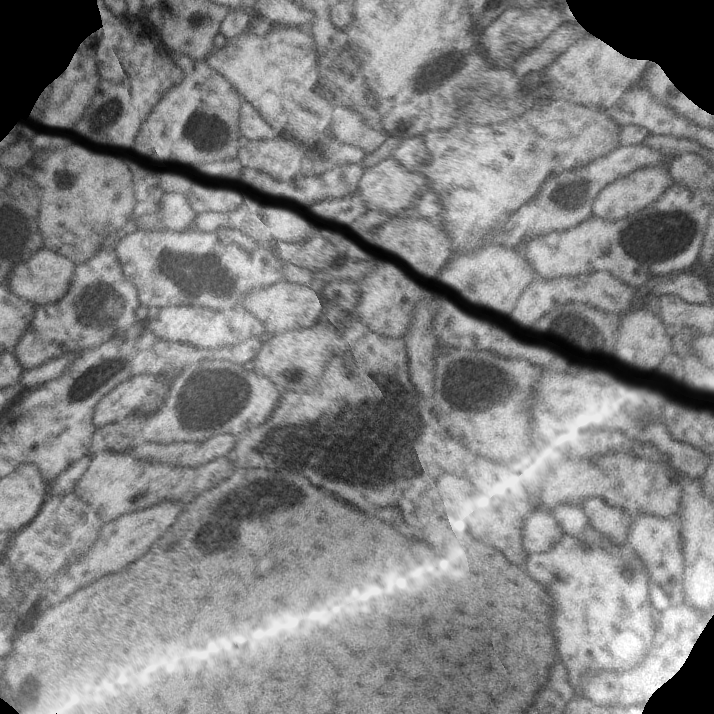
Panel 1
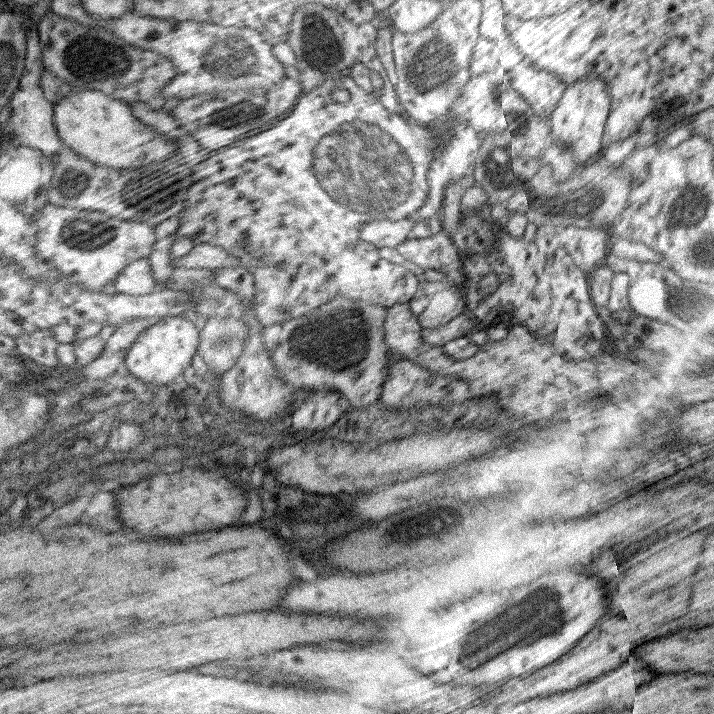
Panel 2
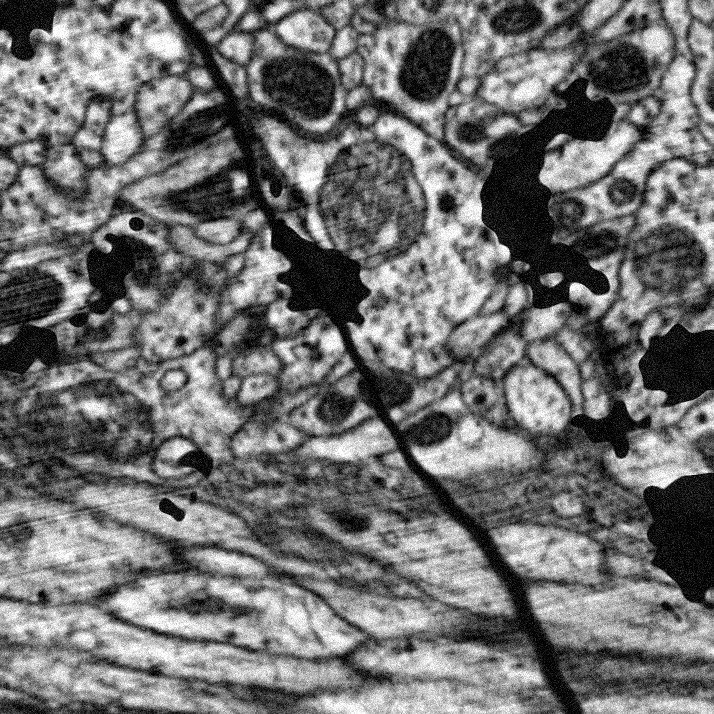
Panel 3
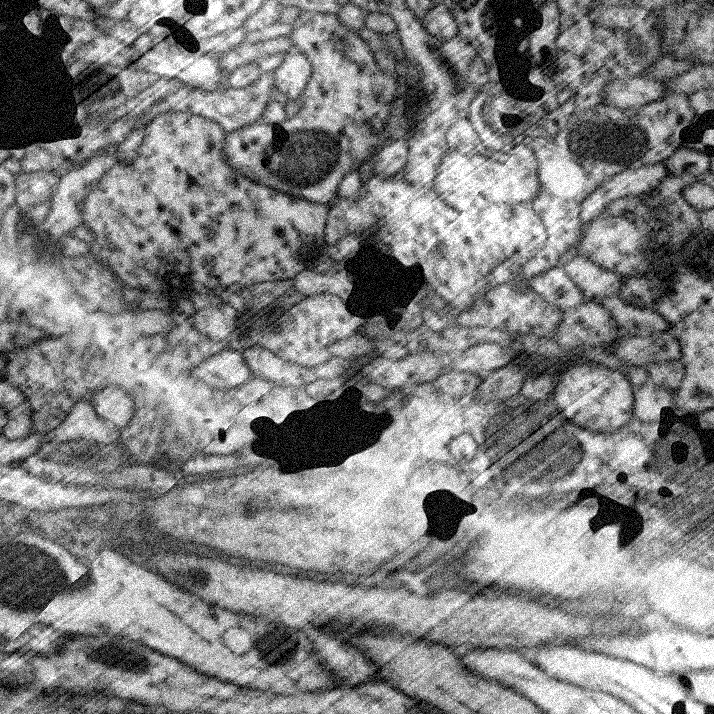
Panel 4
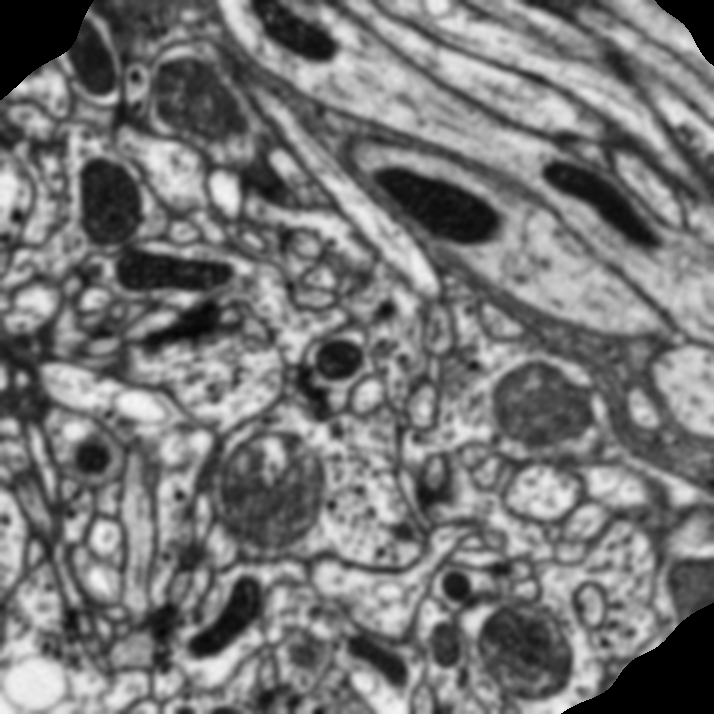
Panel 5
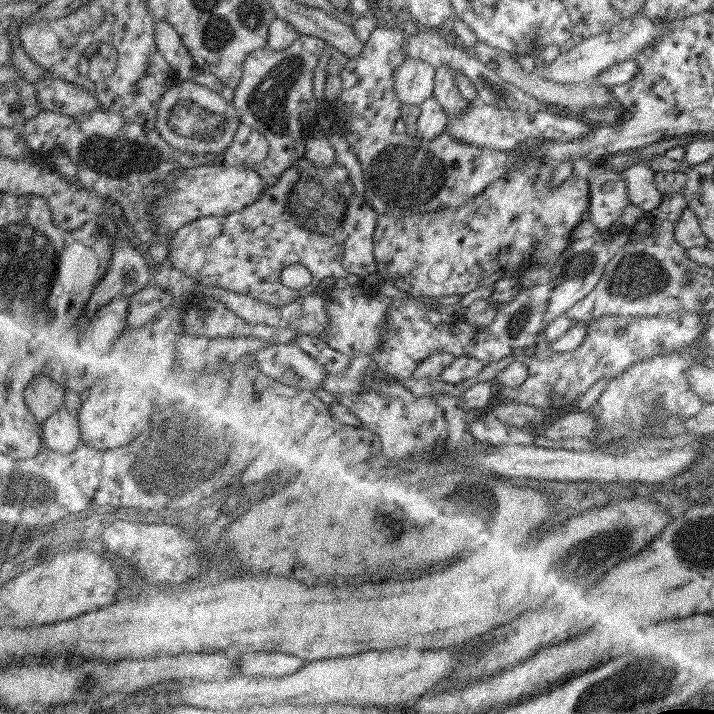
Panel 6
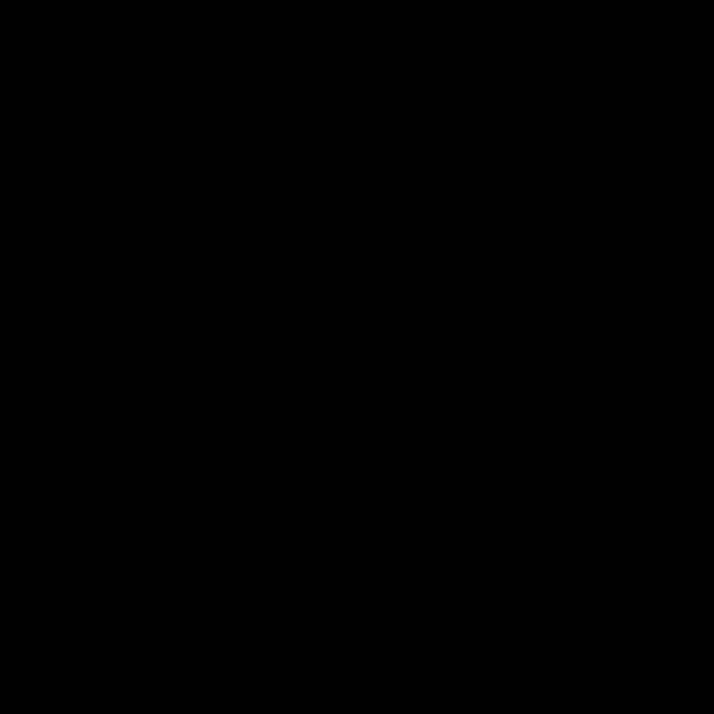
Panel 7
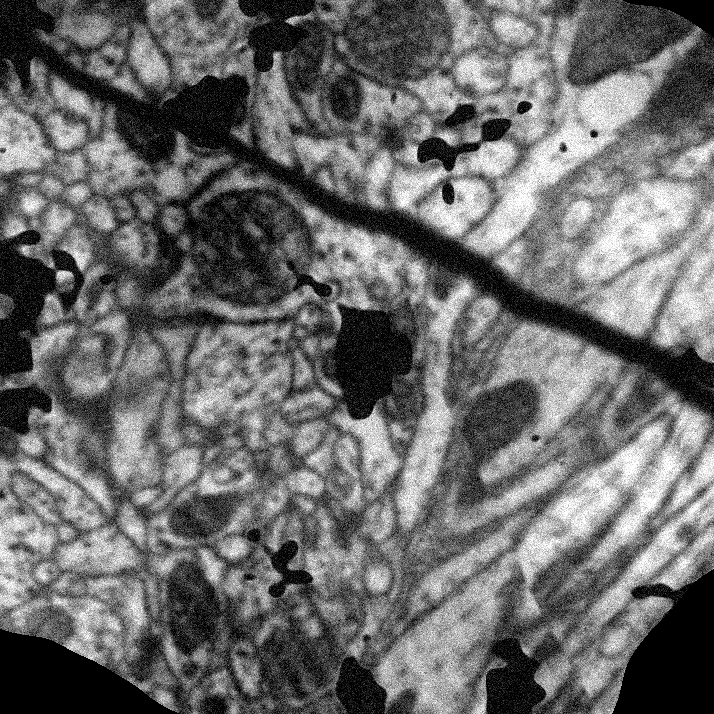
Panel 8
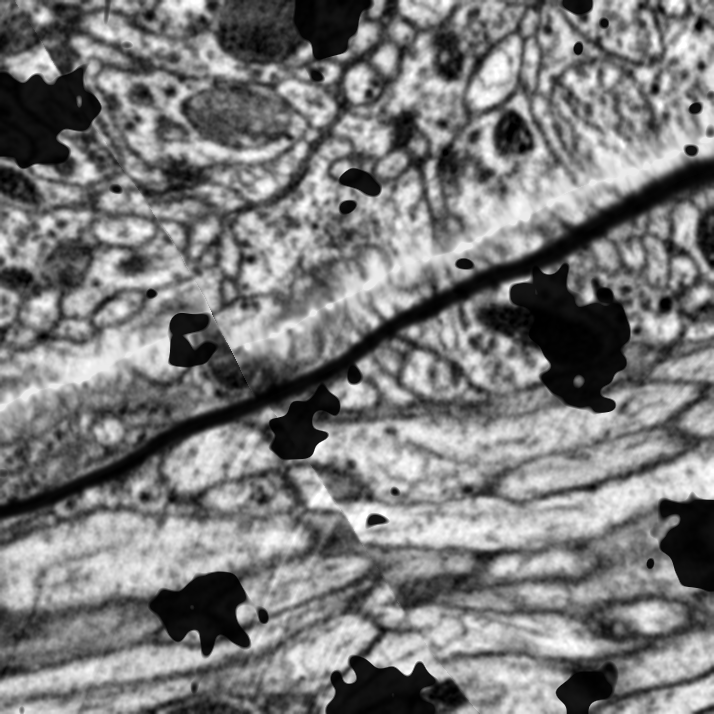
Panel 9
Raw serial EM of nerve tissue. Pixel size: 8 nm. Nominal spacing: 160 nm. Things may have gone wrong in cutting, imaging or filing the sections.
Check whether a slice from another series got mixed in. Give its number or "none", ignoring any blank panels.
1

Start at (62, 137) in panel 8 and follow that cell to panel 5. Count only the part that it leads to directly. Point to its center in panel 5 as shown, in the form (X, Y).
(166, 681)

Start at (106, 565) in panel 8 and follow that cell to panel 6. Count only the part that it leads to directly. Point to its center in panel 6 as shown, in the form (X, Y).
(648, 275)

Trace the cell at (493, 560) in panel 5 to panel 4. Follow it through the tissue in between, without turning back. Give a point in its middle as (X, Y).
(634, 321)

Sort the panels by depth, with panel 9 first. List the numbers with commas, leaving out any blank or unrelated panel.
9, 2, 3, 8, 5, 6, 4

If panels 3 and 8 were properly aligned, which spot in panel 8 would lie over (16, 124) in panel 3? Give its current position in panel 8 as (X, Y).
(21, 563)

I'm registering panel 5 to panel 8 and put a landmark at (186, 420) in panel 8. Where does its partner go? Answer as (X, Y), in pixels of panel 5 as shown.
(171, 357)

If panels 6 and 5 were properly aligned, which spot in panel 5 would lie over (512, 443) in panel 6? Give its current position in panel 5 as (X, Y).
(317, 185)

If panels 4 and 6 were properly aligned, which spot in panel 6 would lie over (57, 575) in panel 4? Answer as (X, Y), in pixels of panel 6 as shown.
(666, 544)

